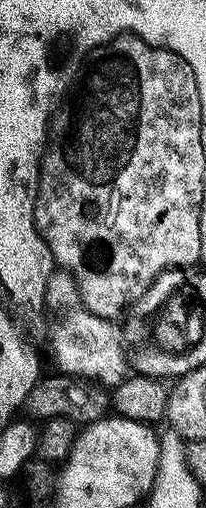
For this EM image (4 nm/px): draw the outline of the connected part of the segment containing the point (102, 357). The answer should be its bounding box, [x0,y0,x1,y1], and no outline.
[46,270,128,389]

